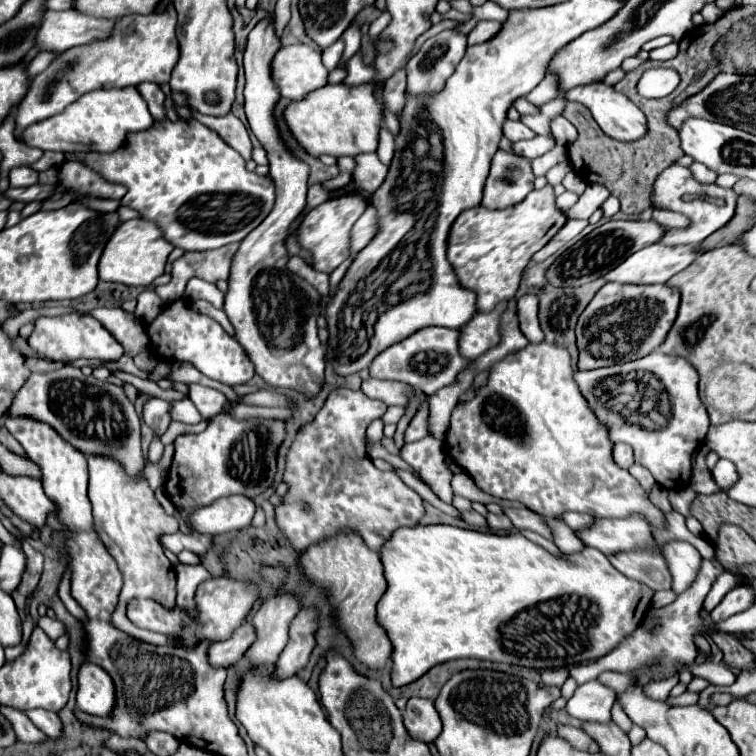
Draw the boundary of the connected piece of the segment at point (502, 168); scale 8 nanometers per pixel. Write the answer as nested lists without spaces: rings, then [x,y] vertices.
[[[495,153],[491,171],[485,181],[481,205],[487,209],[505,209],[521,203],[533,191],[531,159],[515,153]]]

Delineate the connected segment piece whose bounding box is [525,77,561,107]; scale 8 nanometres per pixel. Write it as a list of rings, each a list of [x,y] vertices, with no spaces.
[[[547,77],[547,79],[543,79],[543,81],[541,81],[529,95],[525,95],[525,99],[527,99],[529,103],[541,107],[543,103],[555,99],[559,93],[561,93],[561,91],[557,89],[557,81],[555,81],[553,77],[551,77],[551,79]]]

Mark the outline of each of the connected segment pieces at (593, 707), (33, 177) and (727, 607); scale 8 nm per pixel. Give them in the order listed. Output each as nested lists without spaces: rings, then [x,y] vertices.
[[[591,680],[577,687],[573,697],[567,701],[567,713],[581,721],[609,723],[611,705],[617,699],[617,693],[598,680]]]
[[[28,166],[14,167],[8,178],[11,188],[28,187],[38,183],[39,173]]]
[[[741,583],[741,585],[737,585],[737,587],[733,587],[733,589],[721,599],[721,603],[711,611],[711,619],[713,619],[715,623],[725,621],[727,617],[749,609],[753,603],[755,603],[755,591],[753,591],[753,587]]]

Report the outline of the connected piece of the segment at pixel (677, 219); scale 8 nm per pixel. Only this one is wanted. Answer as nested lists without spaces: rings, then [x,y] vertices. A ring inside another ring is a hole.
[[[653,209],[653,217],[651,217],[655,223],[659,221],[663,227],[685,227],[689,225],[689,219],[679,215],[679,213],[673,213],[673,211],[665,211],[665,209]]]

